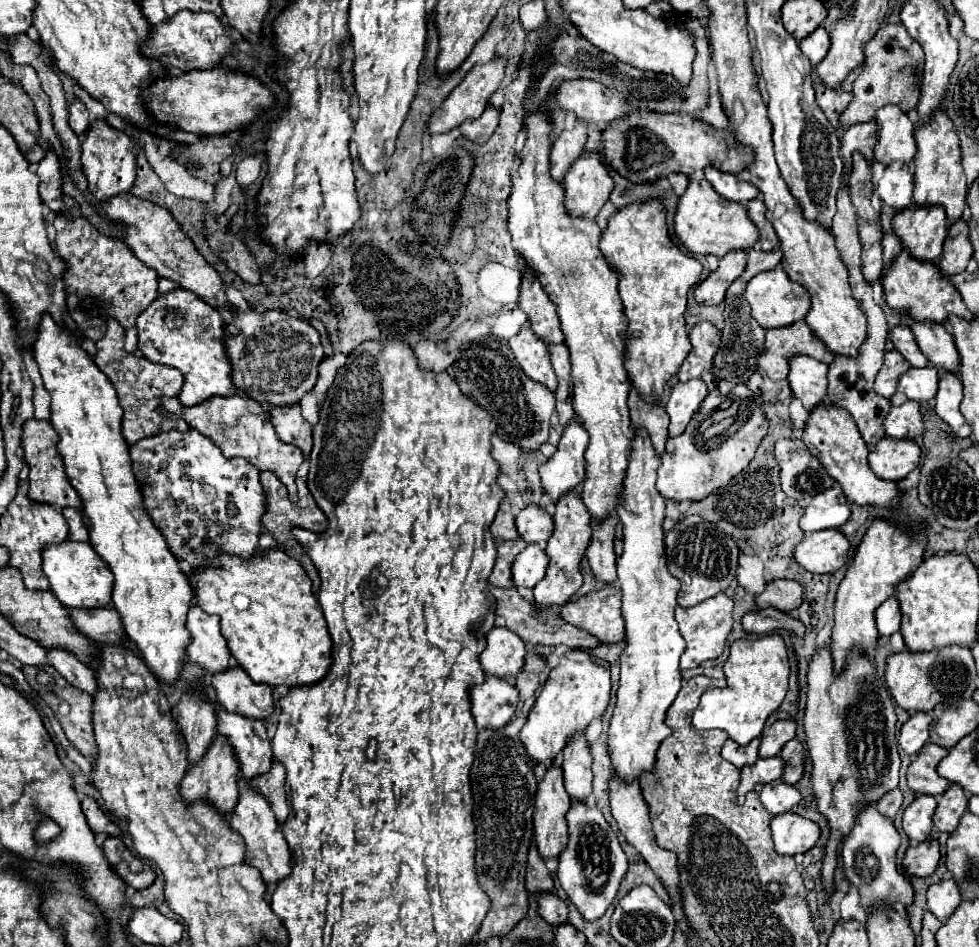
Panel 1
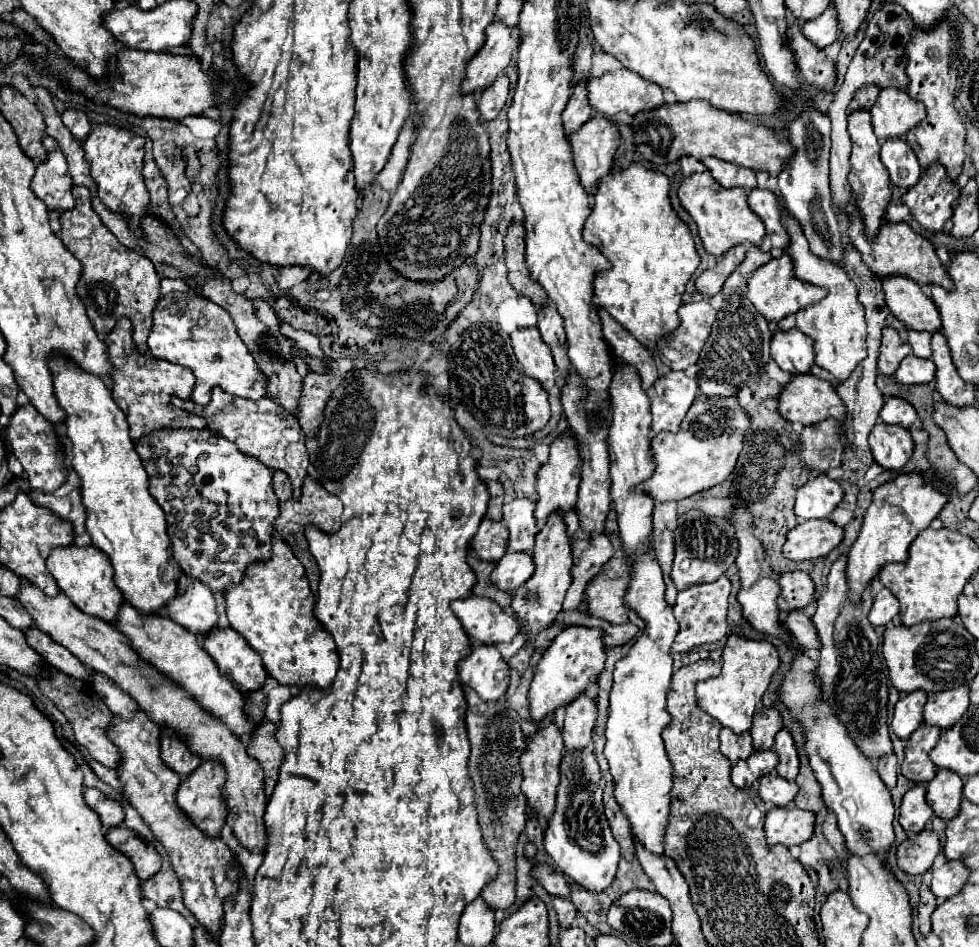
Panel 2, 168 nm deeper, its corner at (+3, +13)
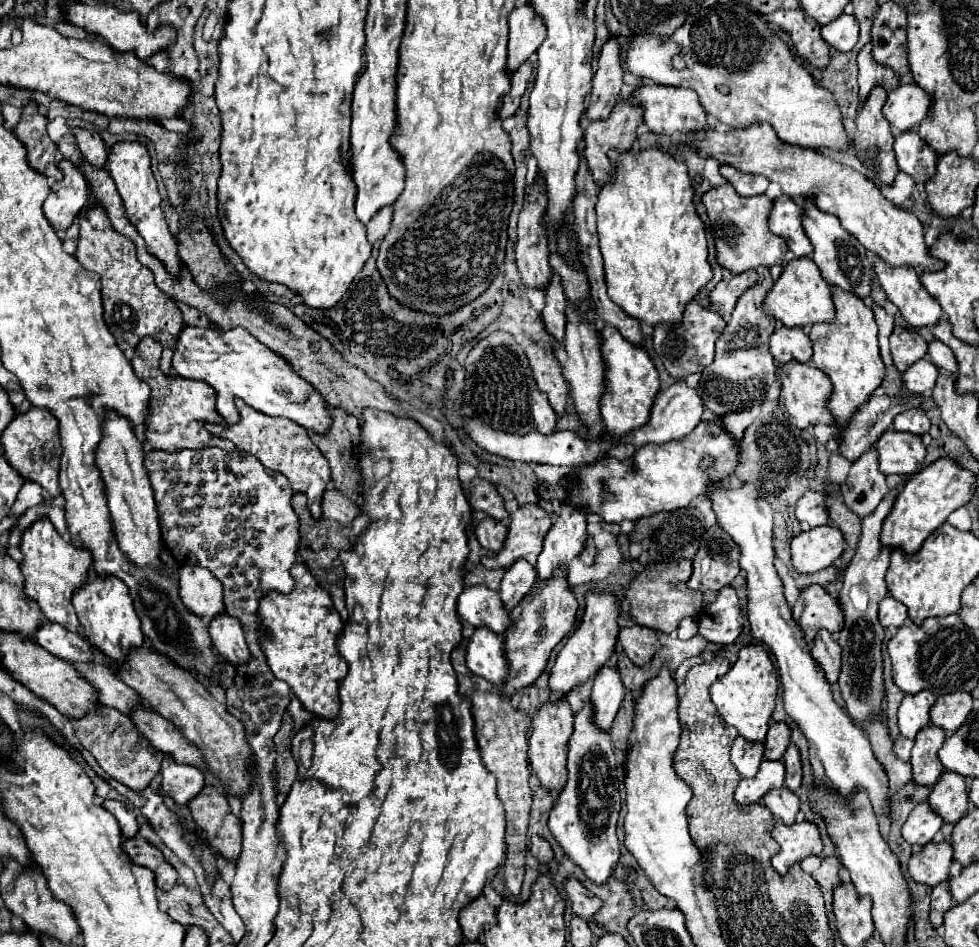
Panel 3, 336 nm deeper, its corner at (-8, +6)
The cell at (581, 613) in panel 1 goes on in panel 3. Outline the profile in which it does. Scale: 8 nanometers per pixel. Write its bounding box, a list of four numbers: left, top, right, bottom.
[626,561,702,635]

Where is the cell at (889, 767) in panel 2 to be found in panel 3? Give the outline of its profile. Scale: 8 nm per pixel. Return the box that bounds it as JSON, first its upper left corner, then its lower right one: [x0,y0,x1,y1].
[894,735,914,761]

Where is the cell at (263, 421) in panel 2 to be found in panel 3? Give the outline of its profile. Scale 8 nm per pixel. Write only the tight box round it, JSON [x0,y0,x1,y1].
[224,401,330,519]

